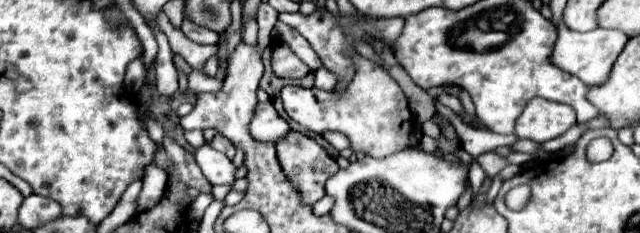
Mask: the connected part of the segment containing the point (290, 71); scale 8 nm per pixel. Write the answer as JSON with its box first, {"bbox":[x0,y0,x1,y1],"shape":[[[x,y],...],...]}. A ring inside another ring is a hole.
{"bbox":[272,39,310,79],"shape":[[[280,39],[272,41],[272,69],[278,77],[300,79],[310,73],[310,67],[294,55],[294,51]]]}

